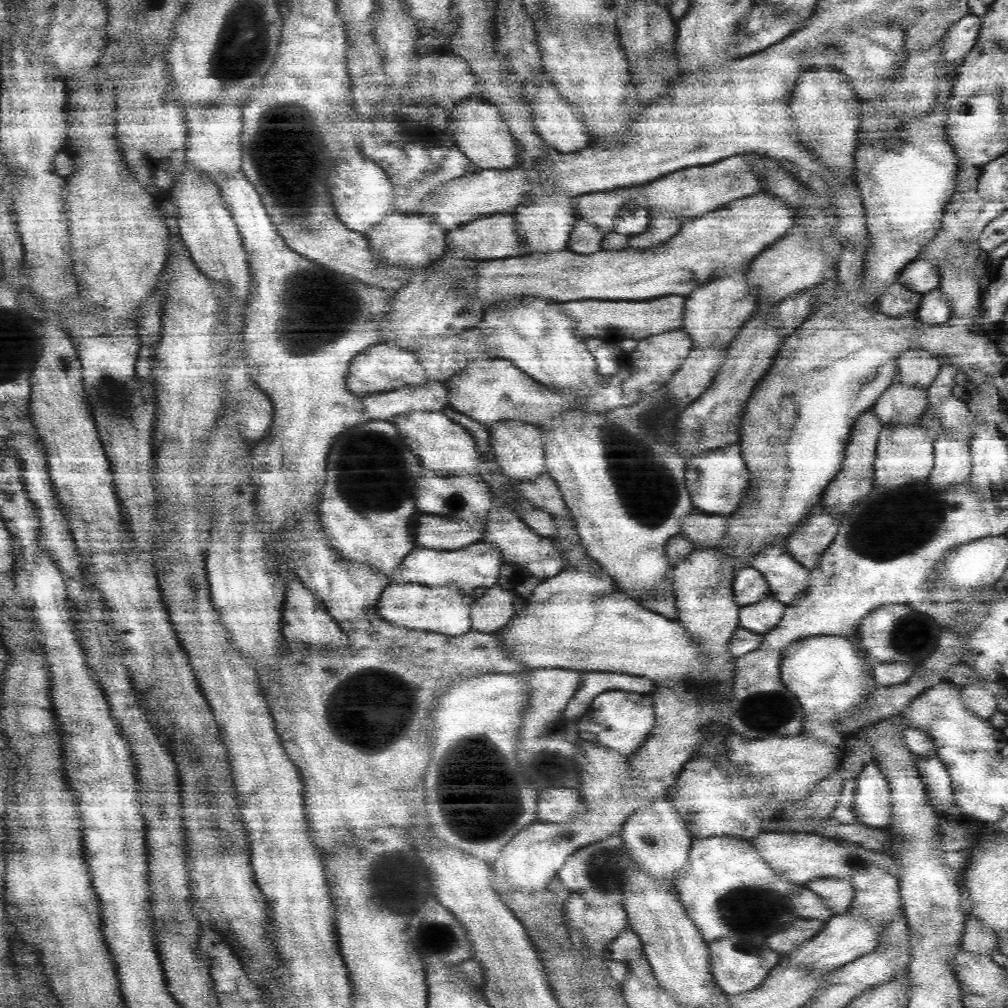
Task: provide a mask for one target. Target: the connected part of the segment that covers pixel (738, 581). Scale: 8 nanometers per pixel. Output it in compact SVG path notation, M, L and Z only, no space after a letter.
M746 567L738 570L738 574L733 578L730 592L735 596L735 601L741 605L751 605L770 596L769 582L762 571L754 567Z

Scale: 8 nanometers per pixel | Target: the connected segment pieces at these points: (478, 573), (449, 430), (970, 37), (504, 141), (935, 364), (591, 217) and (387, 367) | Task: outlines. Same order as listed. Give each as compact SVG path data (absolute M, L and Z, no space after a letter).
M476 541L454 550L415 548L407 554L390 578L390 584L422 584L426 586L455 586L464 593L473 592L480 586L491 587L497 584L500 568L504 564L502 551L492 543Z
M444 410L410 411L391 416L389 421L398 427L403 441L416 456L419 456L421 465L429 467L429 470L444 475L459 475L478 470L480 455L474 438L462 426L458 426Z
M967 14L945 32L941 40L942 58L945 58L952 68L964 62L974 48L981 28L982 19L977 15Z
M466 100L454 106L454 110L450 110L450 130L454 130L458 148L480 168L512 168L518 160L514 138L510 138L502 114L498 114L498 108L490 102Z
M902 354L902 358L898 360L900 366L900 378L897 380L904 386L908 385L914 388L928 389L928 387L936 380L938 372L942 372L940 362L936 358L918 358L918 356L908 356Z
M620 186L578 196L576 215L604 228L607 233L615 231L614 220L616 220L616 214L623 208L622 205L625 204L621 202L621 196L626 196L627 188L632 186Z
M378 343L376 346L365 348L351 360L347 371L347 389L354 392L356 396L366 396L366 394L372 394L372 392L381 393L408 385L422 385L436 381L431 380L412 351L401 349L394 343Z

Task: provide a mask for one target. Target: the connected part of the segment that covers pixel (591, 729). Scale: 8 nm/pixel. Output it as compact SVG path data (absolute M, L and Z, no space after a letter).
M606 690L594 698L588 712L578 718L580 738L628 756L637 752L658 726L658 714L654 712L654 698L630 692L630 690Z

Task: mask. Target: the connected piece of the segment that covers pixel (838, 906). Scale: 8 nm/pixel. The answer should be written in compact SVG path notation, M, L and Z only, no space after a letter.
M820 878L807 882L805 886L818 894L822 902L836 915L846 913L854 900L852 880Z

